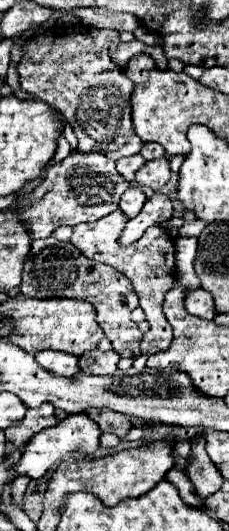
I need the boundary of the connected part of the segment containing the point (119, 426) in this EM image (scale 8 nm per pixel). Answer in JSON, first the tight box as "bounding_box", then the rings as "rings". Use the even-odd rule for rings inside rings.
{"bounding_box":[84,409,130,441],"rings":[[[88,409],[84,411],[86,415],[90,415],[104,433],[114,433],[120,437],[120,441],[126,441],[126,435],[130,431],[130,421],[126,415],[116,415],[112,411],[100,411],[100,409]],[[106,413],[106,415],[104,415]]]}

